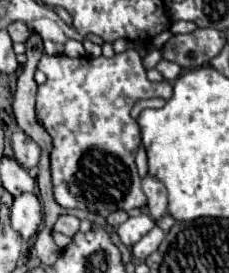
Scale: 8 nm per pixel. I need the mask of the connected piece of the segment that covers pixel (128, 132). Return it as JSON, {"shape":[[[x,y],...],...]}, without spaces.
{"shape":[[[127,49],[115,57],[67,57],[67,55],[43,55],[39,61],[39,71],[47,75],[47,81],[39,85],[37,91],[37,121],[53,139],[51,151],[51,175],[55,183],[63,181],[67,191],[79,201],[85,203],[85,209],[107,217],[113,211],[131,211],[143,207],[147,197],[141,189],[141,177],[135,167],[135,153],[141,145],[139,125],[131,117],[131,109],[139,99],[161,97],[169,99],[173,87],[167,81],[149,83],[141,57],[135,49]]]}

